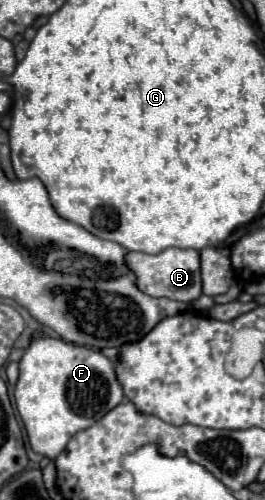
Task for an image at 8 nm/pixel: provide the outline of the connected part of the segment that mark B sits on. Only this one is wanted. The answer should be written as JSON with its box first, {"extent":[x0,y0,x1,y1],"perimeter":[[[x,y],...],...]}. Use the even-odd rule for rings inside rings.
{"extent":[127,248,201,308],"perimeter":[[[167,248],[155,256],[143,254],[143,252],[129,252],[127,264],[131,264],[131,270],[137,274],[139,288],[147,292],[149,296],[167,296],[171,300],[185,302],[191,308],[191,302],[201,296],[201,272],[200,272],[200,250],[192,248]]]}

